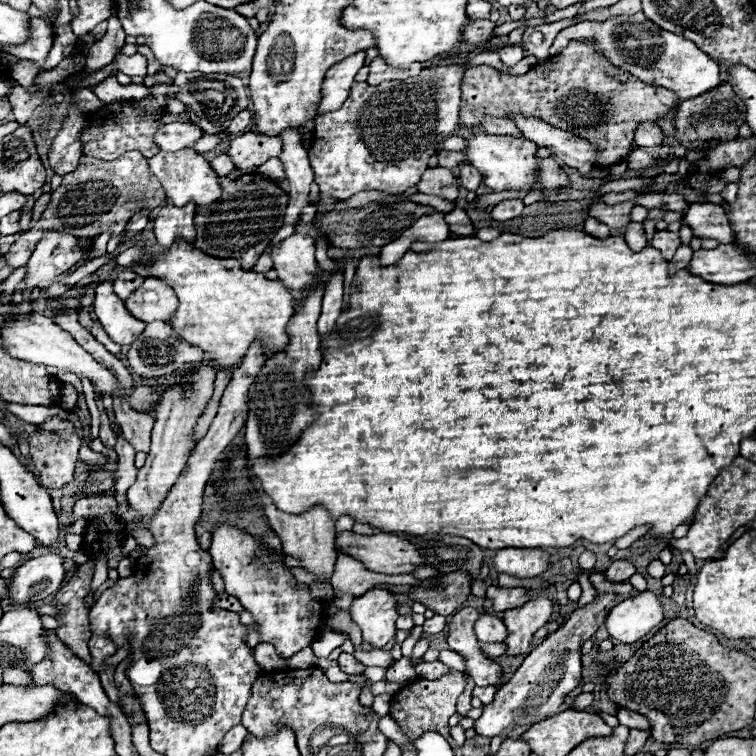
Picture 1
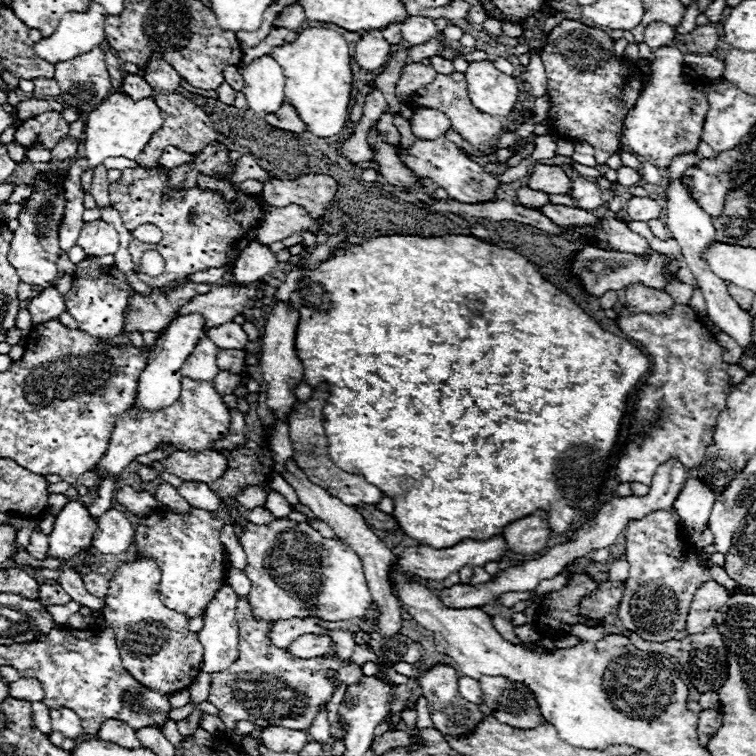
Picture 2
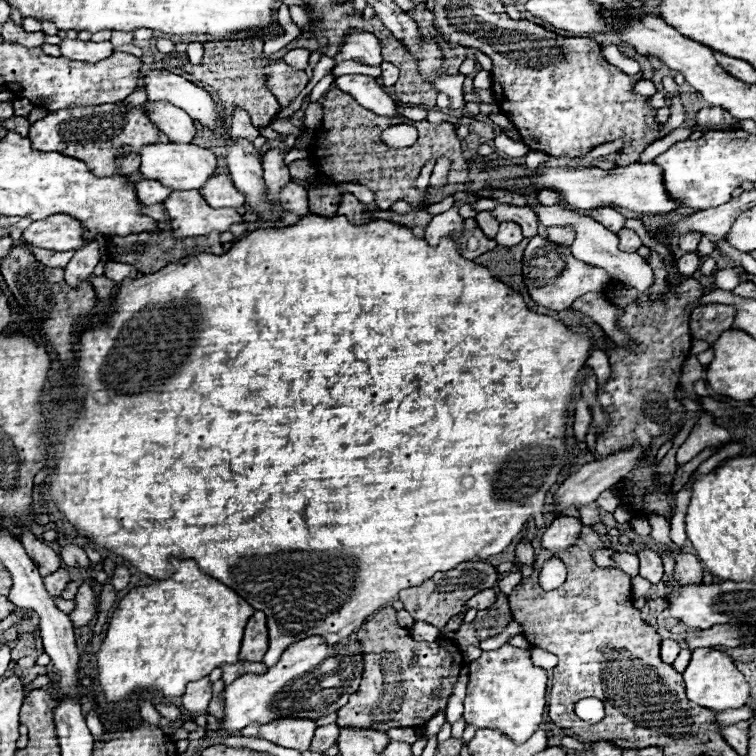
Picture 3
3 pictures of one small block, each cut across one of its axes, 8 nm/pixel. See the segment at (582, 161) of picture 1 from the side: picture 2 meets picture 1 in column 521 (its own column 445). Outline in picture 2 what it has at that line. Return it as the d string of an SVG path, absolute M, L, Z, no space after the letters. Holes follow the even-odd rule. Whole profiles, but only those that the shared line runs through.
M412 108L412 112L414 116L410 124L412 124L412 132L416 138L434 140L450 128L450 120L434 108Z

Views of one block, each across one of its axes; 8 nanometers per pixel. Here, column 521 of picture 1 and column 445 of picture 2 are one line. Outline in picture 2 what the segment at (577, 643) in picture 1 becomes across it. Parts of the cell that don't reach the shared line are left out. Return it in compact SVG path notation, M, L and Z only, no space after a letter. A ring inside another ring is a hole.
M434 666L432 670L426 670L418 678L422 696L428 700L428 710L434 722L434 728L440 730L446 736L468 736L484 718L478 704L470 704L462 696L458 696L458 672L450 666Z

